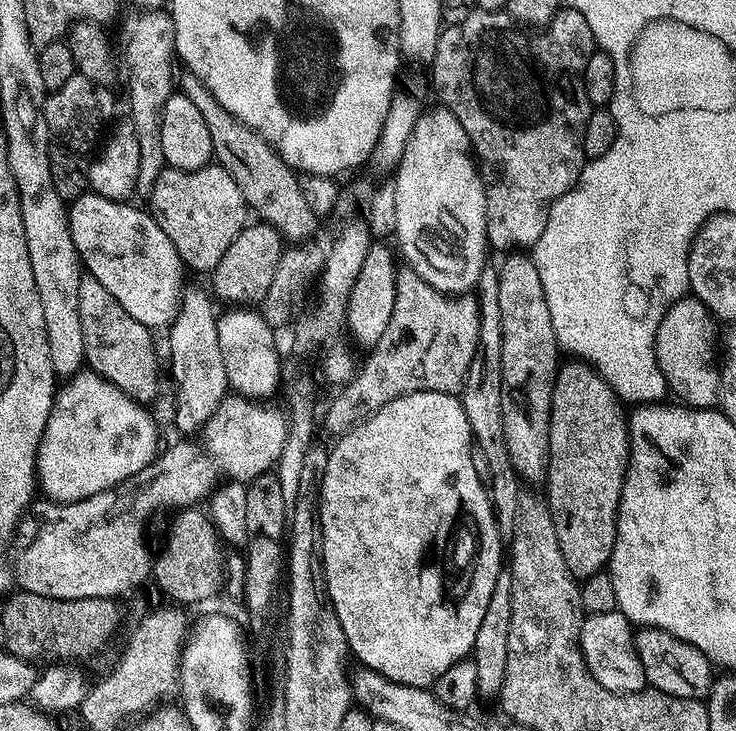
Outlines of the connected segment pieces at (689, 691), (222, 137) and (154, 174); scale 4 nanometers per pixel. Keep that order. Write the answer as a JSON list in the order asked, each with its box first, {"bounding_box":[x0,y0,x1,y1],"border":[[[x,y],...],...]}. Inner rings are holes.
[{"bounding_box":[634,628,714,700],"border":[[[640,628],[634,639],[647,687],[674,694],[678,698],[704,700],[707,697],[714,679],[714,665],[706,658],[706,654],[702,654],[702,650],[690,646],[690,642],[674,638],[674,634],[666,630],[657,628]]]},{"bounding_box":[178,70,318,242],"border":[[[184,70],[178,76],[178,91],[200,111],[206,118],[206,126],[212,139],[212,155],[219,164],[238,182],[238,190],[242,190],[242,198],[253,213],[256,212],[263,223],[274,226],[288,242],[299,242],[307,239],[317,231],[318,217],[306,206],[306,198],[302,198],[302,190],[298,190],[297,173],[276,151],[246,122],[234,118],[214,94],[210,94],[194,73]]]},{"bounding_box":[124,10,176,198],"border":[[[150,10],[141,14],[136,18],[132,18],[124,24],[124,50],[128,54],[128,66],[130,68],[128,72],[128,80],[130,82],[128,86],[128,112],[130,115],[130,122],[134,126],[134,134],[138,134],[138,182],[136,183],[136,196],[142,198],[151,197],[154,190],[154,182],[158,182],[158,174],[162,174],[162,170],[165,168],[164,155],[162,154],[162,110],[166,110],[166,98],[170,98],[174,91],[174,72],[172,76],[172,60],[174,64],[174,53],[176,51],[176,31],[174,30],[174,22],[171,15],[164,10]]]}]

